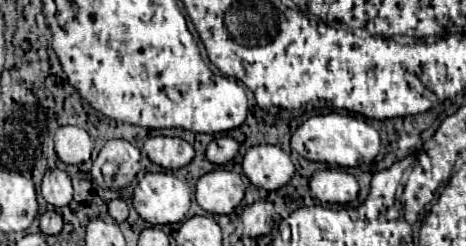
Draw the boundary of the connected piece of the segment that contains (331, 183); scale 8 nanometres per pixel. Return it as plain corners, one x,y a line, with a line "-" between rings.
325,169
325,171
313,173
309,187
321,203
331,203
331,205
351,203
359,195
357,179
337,169

